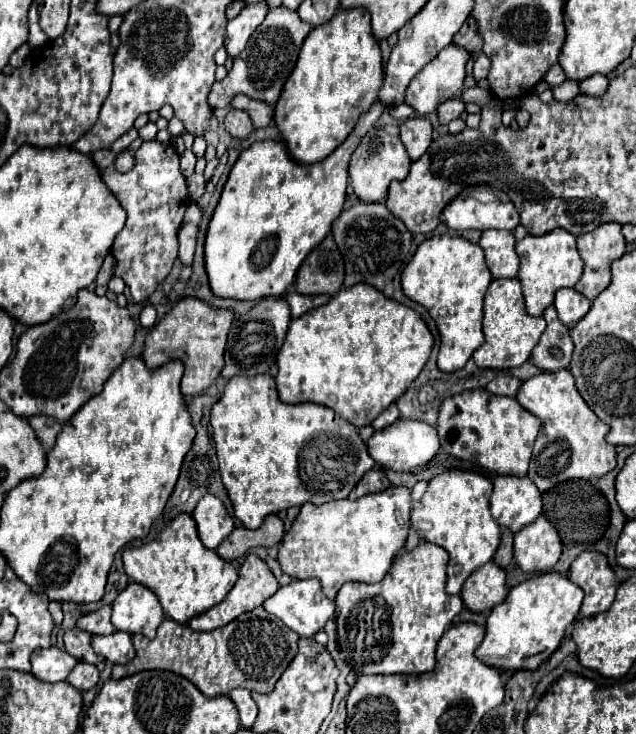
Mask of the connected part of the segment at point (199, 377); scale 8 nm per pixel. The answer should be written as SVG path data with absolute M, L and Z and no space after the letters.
M185 297L175 303L159 323L155 323L155 327L147 335L143 359L151 369L171 359L183 359L185 373L181 379L181 391L185 397L195 397L203 393L223 369L223 353L233 319L235 313L231 309L215 309L197 297Z

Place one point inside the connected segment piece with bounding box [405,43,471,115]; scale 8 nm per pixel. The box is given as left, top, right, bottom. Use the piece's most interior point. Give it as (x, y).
(443, 78)

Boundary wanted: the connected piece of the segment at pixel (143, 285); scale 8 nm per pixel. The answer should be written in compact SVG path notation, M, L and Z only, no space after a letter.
M147 141L135 151L135 159L137 163L129 173L107 167L103 171L103 181L127 211L127 223L115 237L111 249L115 257L115 275L125 281L133 301L141 303L165 281L177 259L177 233L187 209L187 183L179 171L179 155L173 145Z

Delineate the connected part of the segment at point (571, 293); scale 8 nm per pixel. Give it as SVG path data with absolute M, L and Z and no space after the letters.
M559 289L555 293L555 309L559 313L559 319L563 325L573 327L579 319L587 315L591 309L591 303L575 289Z

